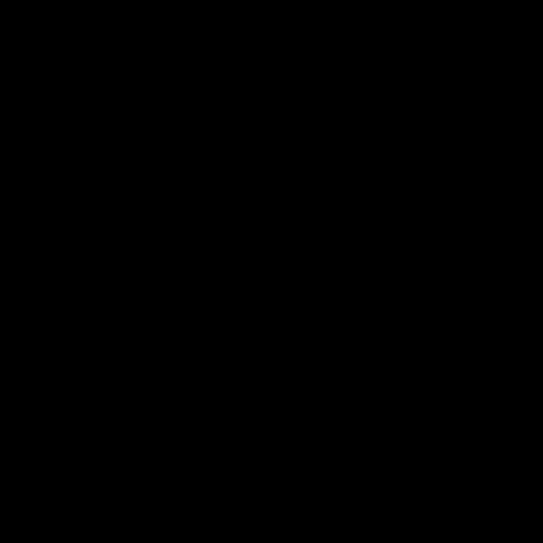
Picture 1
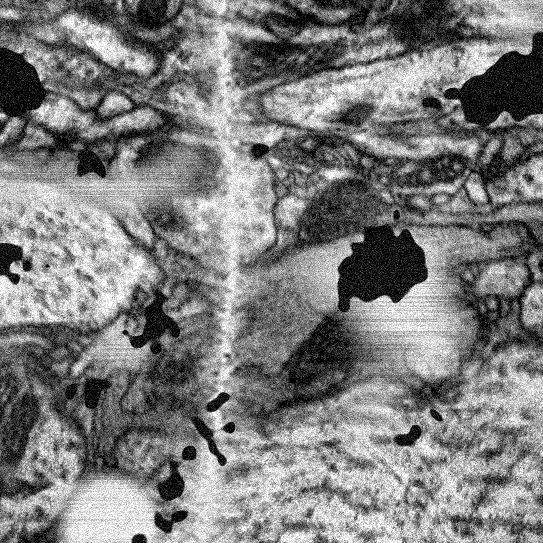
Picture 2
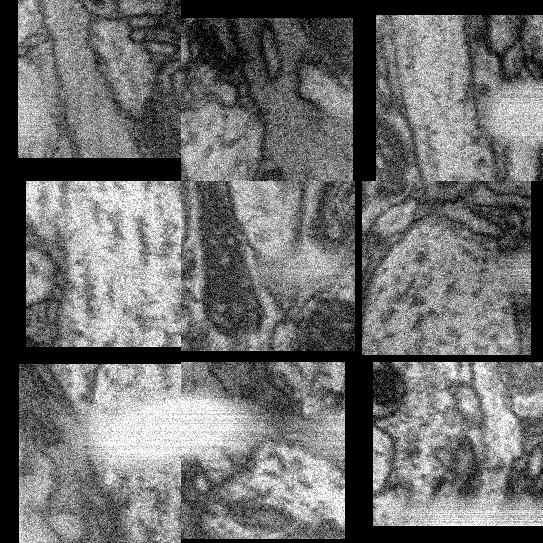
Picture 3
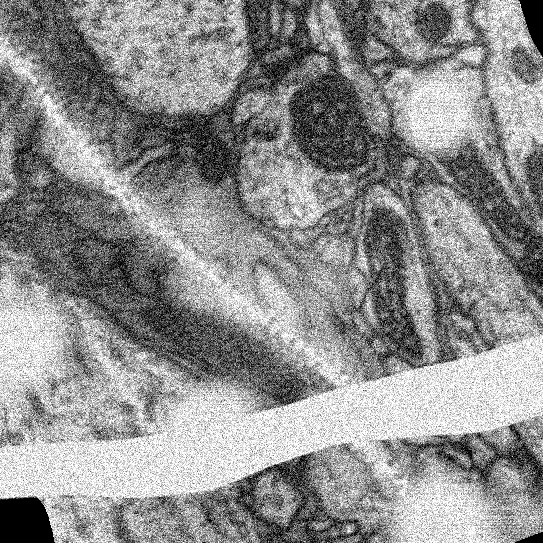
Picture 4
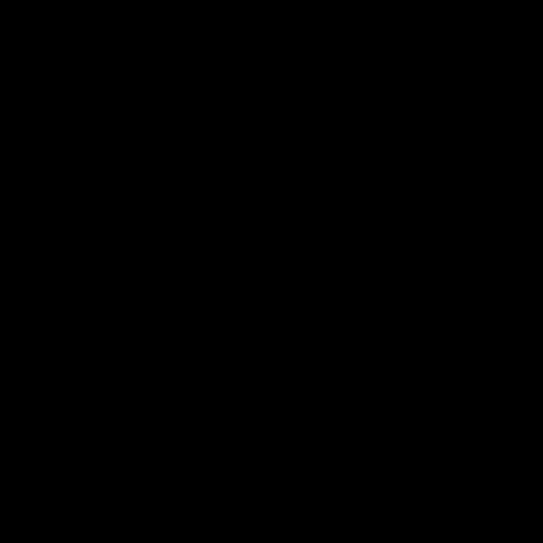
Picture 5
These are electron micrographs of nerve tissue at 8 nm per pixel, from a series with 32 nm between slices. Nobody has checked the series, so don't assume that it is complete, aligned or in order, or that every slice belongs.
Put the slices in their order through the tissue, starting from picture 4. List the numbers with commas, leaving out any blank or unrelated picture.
4, 3, 2

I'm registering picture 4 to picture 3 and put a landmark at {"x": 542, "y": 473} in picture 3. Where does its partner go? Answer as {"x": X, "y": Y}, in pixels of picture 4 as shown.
{"x": 277, "y": 11}

